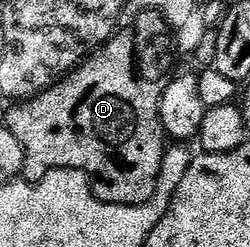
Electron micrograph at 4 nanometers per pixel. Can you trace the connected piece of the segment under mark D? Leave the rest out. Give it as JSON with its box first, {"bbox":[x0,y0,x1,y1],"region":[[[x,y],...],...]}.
{"bbox":[31,30,166,204],"region":[[[120,30],[83,64],[31,101],[32,116],[36,119],[32,128],[36,132],[52,131],[48,136],[53,148],[51,163],[87,172],[92,179],[92,191],[99,200],[107,204],[145,204],[154,198],[166,155],[166,133],[156,100],[160,92],[136,84],[132,72],[132,35]]]}

